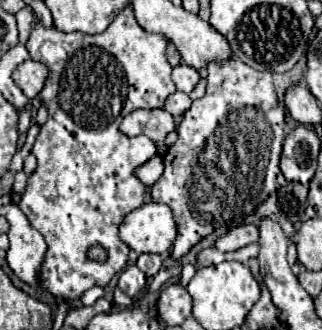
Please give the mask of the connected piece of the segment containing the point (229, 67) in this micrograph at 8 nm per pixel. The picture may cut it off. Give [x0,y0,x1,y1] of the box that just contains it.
[150,57,284,261]

